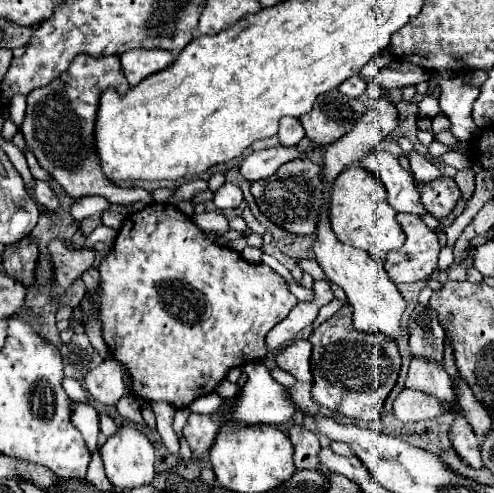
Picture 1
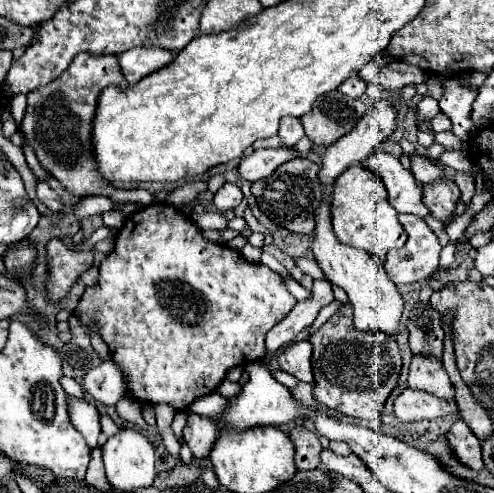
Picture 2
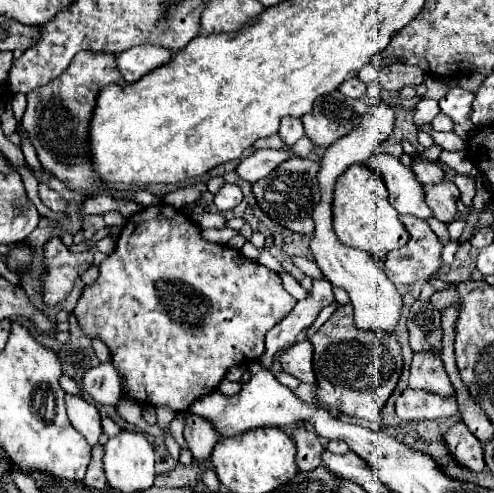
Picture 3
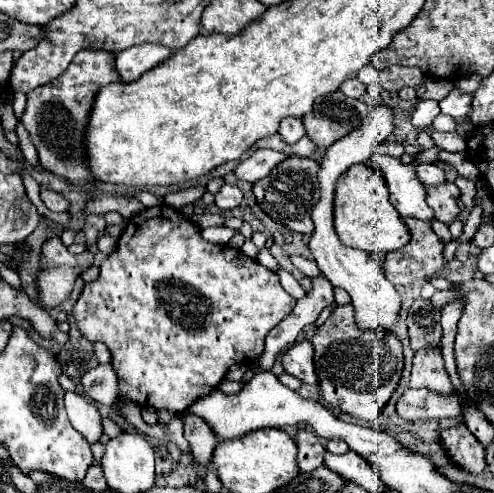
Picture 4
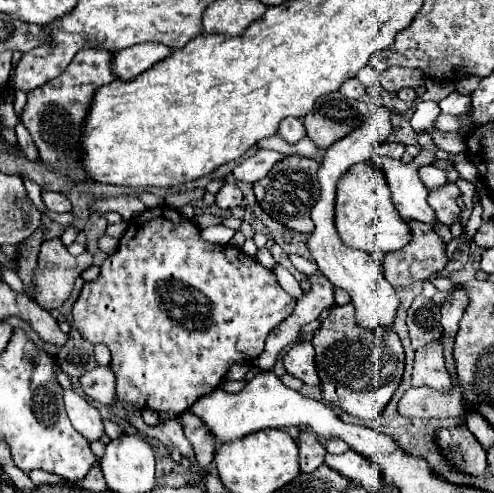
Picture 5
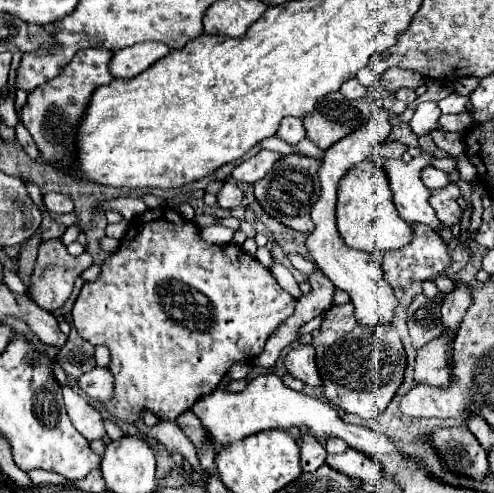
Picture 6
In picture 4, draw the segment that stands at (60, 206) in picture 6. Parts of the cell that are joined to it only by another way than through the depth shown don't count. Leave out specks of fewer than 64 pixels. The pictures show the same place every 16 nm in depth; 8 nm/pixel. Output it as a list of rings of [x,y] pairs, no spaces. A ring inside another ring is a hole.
[[[40,186],[40,198],[52,212],[66,212],[68,210],[68,202],[58,192],[48,190],[46,186]]]

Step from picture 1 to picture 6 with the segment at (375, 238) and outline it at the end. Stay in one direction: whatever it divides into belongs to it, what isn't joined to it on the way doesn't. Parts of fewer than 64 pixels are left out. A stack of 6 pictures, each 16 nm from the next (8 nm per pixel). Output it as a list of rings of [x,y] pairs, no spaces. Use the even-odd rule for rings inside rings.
[[[374,158],[360,162],[342,176],[338,182],[338,202],[336,202],[336,226],[338,232],[350,248],[366,252],[388,252],[404,248],[412,240],[412,228],[398,216],[392,204],[392,192],[388,186],[388,176]]]

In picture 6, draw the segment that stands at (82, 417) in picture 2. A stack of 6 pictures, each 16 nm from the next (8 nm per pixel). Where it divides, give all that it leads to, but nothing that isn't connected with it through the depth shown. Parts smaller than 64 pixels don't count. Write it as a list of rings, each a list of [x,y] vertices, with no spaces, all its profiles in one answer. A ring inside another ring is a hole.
[[[64,388],[64,404],[74,428],[90,442],[106,434],[100,412],[94,406],[90,406],[78,392],[74,392],[72,388]]]

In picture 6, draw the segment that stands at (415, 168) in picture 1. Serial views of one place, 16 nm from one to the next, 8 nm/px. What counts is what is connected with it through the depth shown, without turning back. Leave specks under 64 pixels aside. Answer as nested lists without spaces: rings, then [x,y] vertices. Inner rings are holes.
[[[426,166],[426,168],[422,168],[420,178],[422,178],[422,182],[424,182],[430,190],[438,190],[438,188],[444,188],[444,186],[448,184],[448,176],[446,176],[446,172],[442,172],[442,170],[434,168],[434,166]]]

